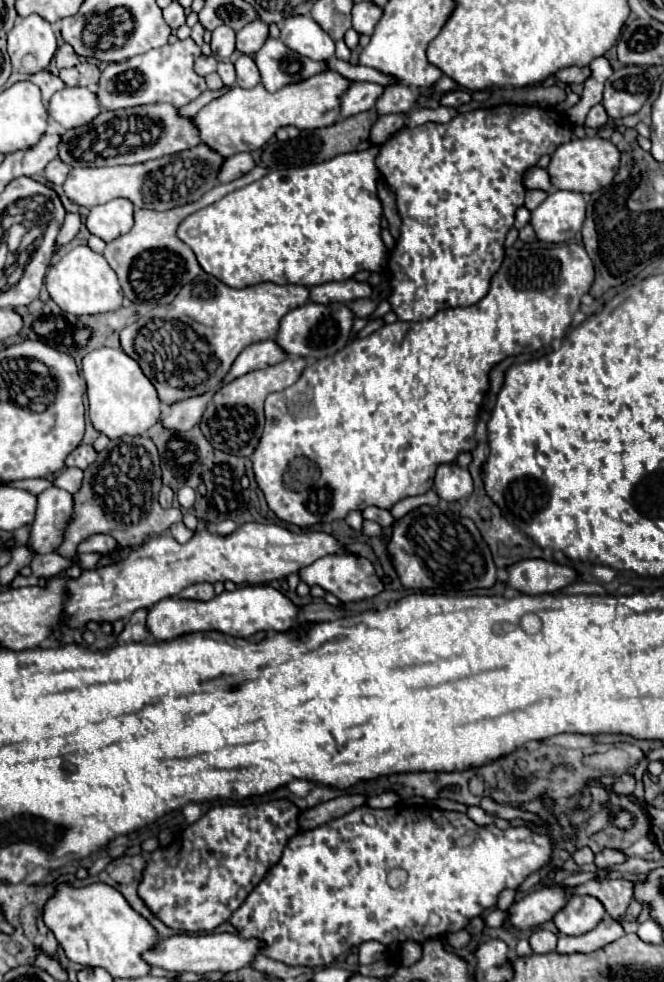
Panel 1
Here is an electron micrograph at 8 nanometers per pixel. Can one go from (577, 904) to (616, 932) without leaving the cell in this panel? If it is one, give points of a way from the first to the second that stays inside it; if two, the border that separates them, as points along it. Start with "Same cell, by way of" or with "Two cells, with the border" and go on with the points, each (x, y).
Two cells, with the border (559, 934), (564, 933), (564, 935), (578, 936), (588, 933), (607, 914)

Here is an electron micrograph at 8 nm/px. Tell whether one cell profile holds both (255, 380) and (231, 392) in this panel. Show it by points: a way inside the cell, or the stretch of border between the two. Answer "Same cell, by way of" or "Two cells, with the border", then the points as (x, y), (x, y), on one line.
Same cell, by way of (241, 384)

